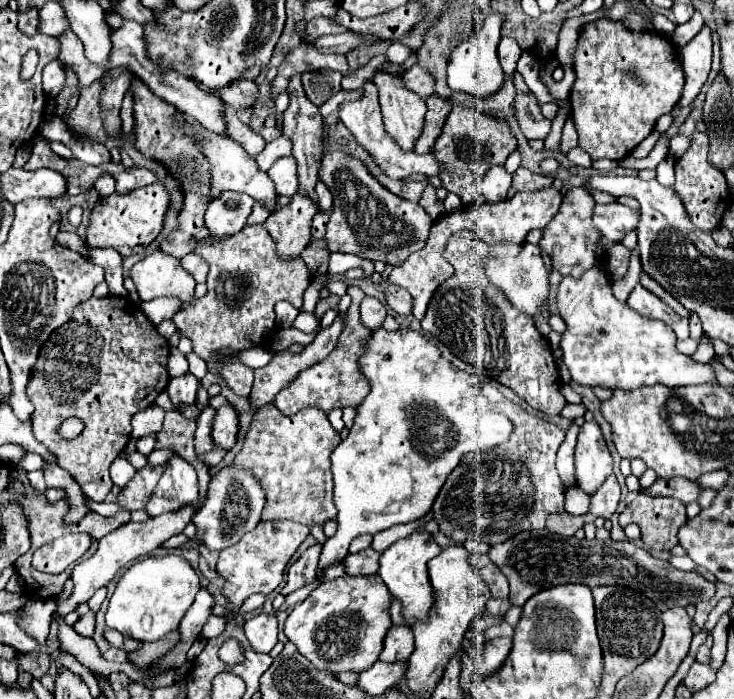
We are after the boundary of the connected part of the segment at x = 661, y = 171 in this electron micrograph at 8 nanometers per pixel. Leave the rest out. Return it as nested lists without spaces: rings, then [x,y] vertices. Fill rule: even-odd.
[[[667,157],[665,161],[661,161],[657,165],[657,181],[665,187],[673,187],[673,181],[675,181],[675,175],[673,175],[673,165],[675,165],[675,159],[673,157]]]

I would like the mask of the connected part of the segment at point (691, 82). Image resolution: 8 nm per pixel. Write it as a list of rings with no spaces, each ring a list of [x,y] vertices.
[[[707,25],[685,47],[679,49],[681,65],[687,77],[683,95],[677,103],[679,107],[687,107],[705,85],[707,75],[711,71],[711,49],[713,41],[711,41],[711,29]]]

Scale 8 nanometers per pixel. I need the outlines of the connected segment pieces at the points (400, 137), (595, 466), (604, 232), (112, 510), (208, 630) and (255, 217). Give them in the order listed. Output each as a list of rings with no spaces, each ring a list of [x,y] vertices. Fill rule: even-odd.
[[[377,69],[373,81],[379,89],[379,103],[387,131],[403,149],[413,149],[415,137],[419,137],[423,129],[423,117],[427,113],[425,99],[407,89],[401,75]]]
[[[595,421],[583,423],[575,447],[575,479],[577,485],[593,495],[595,489],[613,473],[613,459]]]
[[[621,203],[611,205],[595,205],[593,209],[593,225],[601,233],[601,244],[604,250],[613,243],[621,242],[627,231],[637,229],[639,215]]]
[[[87,499],[87,503],[91,505],[93,511],[97,511],[97,513],[101,513],[101,515],[115,515],[115,513],[119,513],[119,511],[125,511],[125,507],[121,507],[121,505],[117,505],[117,503],[99,503],[99,505],[95,505],[91,499]]]
[[[211,615],[211,617],[209,617],[209,621],[203,625],[203,631],[201,631],[201,635],[203,635],[205,639],[213,639],[213,637],[219,637],[219,635],[225,631],[227,623],[229,623],[227,619]]]
[[[255,203],[250,215],[247,218],[248,224],[262,224],[271,211],[268,210],[263,203]]]

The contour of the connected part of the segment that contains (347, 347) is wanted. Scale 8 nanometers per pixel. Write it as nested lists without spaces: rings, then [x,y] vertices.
[[[350,286],[347,293],[351,295],[351,307],[349,307],[349,315],[347,315],[347,323],[345,323],[345,331],[341,333],[339,345],[333,349],[333,353],[329,353],[327,359],[303,369],[285,389],[279,391],[279,395],[275,397],[275,405],[281,413],[285,415],[295,415],[299,409],[305,407],[317,407],[323,409],[325,413],[333,411],[333,409],[343,409],[343,407],[357,407],[371,391],[371,385],[367,383],[365,375],[355,375],[355,371],[359,371],[359,357],[365,353],[365,343],[371,337],[371,331],[365,329],[359,321],[359,303],[363,299],[363,291],[357,286]]]

